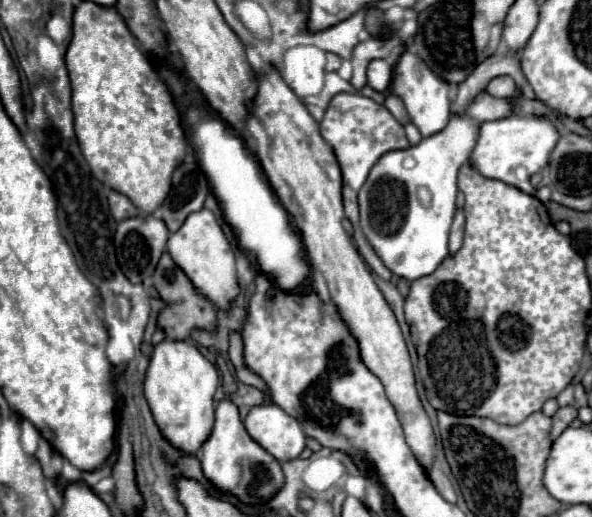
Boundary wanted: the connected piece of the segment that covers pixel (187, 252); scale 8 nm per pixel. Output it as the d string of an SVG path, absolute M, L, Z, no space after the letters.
M203 208L199 212L193 212L187 216L183 222L183 228L179 232L169 236L167 250L175 264L183 268L185 276L193 282L195 290L203 294L215 308L219 310L229 310L239 296L239 280L237 280L237 268L235 268L235 256L231 250L229 240L225 238L221 226L217 224L215 216L211 210Z

